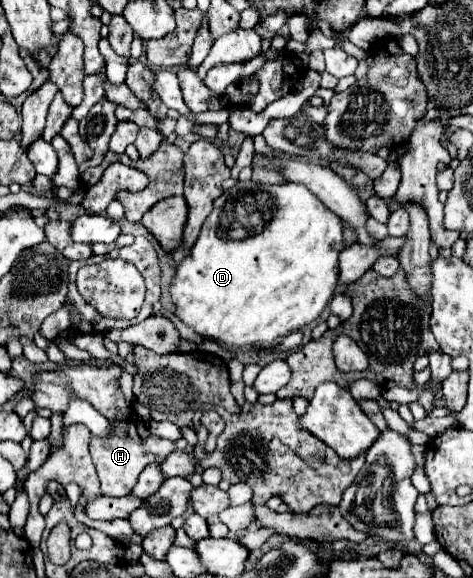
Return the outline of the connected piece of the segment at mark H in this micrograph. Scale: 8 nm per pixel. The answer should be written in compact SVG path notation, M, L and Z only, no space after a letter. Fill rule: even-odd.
M64 363L60 369L50 371L50 373L38 373L36 375L36 385L32 399L38 407L46 407L52 413L64 415L70 403L70 395L76 395L84 401L88 401L98 413L102 413L110 425L112 431L108 437L92 437L90 441L90 451L92 451L92 461L96 465L100 483L102 483L102 495L108 497L122 497L126 495L124 489L132 489L136 485L136 479L140 471L150 465L150 463L160 463L160 459L166 459L176 449L174 441L160 439L148 431L148 425L132 411L130 403L124 399L118 379L122 375L122 369L116 363L110 365L68 365Z

